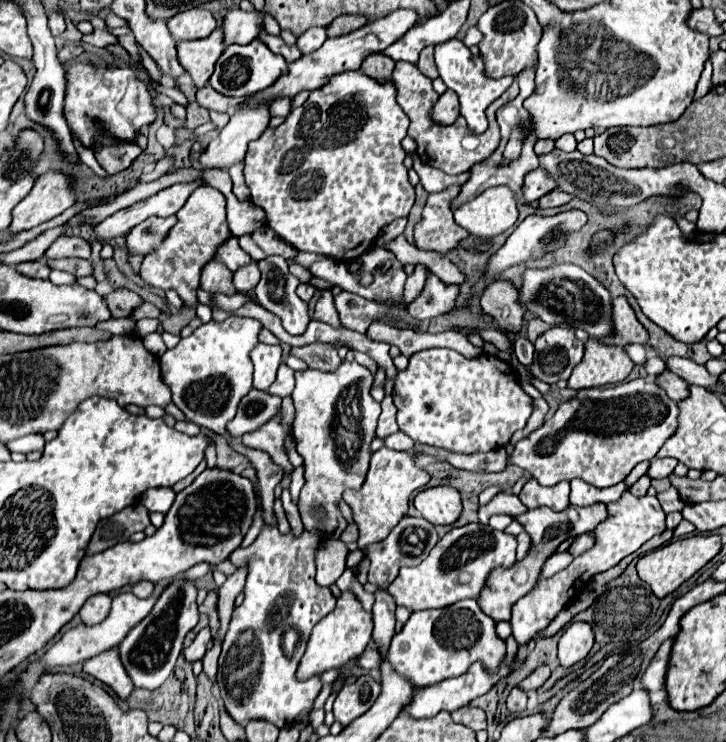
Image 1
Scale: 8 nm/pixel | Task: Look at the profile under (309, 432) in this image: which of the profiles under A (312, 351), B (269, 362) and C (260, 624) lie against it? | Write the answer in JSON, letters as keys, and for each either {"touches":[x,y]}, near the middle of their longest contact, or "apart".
{"A":{"touches":[324,370]},"B":"apart","C":{"touches":[318,529]}}

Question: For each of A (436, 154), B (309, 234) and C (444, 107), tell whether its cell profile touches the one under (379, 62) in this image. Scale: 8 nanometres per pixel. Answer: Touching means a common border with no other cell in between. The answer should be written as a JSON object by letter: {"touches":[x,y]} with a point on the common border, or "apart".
{"A":{"touches":[393,69]},"B":{"touches":[373,76]},"C":"apart"}

